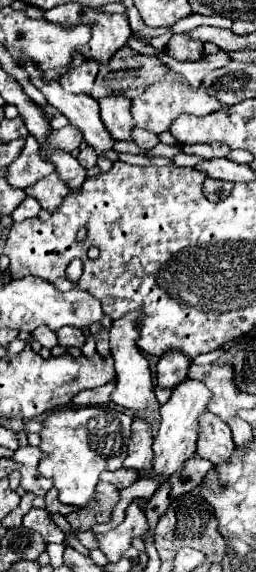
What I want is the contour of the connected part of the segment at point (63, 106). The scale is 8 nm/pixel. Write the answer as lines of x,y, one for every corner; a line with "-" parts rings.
25,64
25,70
31,74
31,82
35,84
35,88
39,88
45,94
47,102
55,106
61,114
65,114
69,118
69,124
83,132
85,142
91,148
95,148
97,154
103,154
113,148
115,140
111,138
105,124
97,116
99,114
97,100
93,100
87,94
65,92
57,82
45,82
41,78
41,72
33,64

